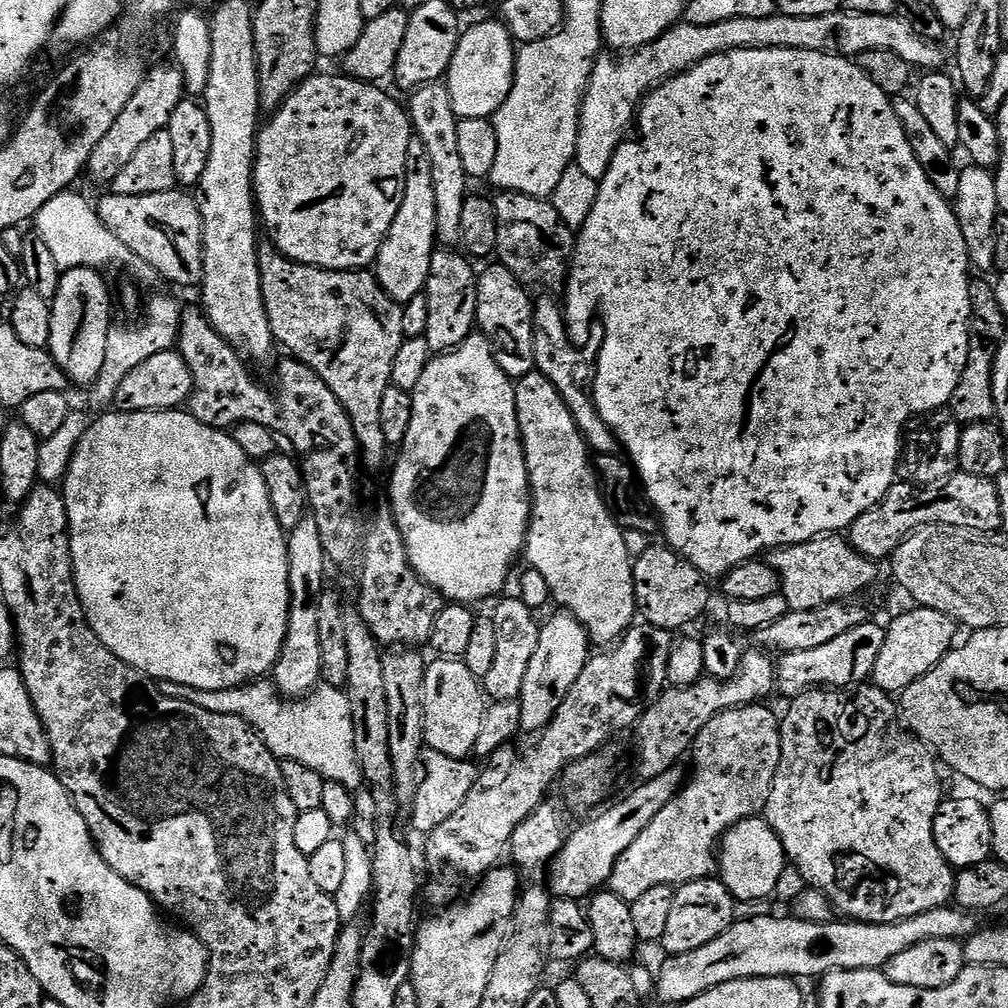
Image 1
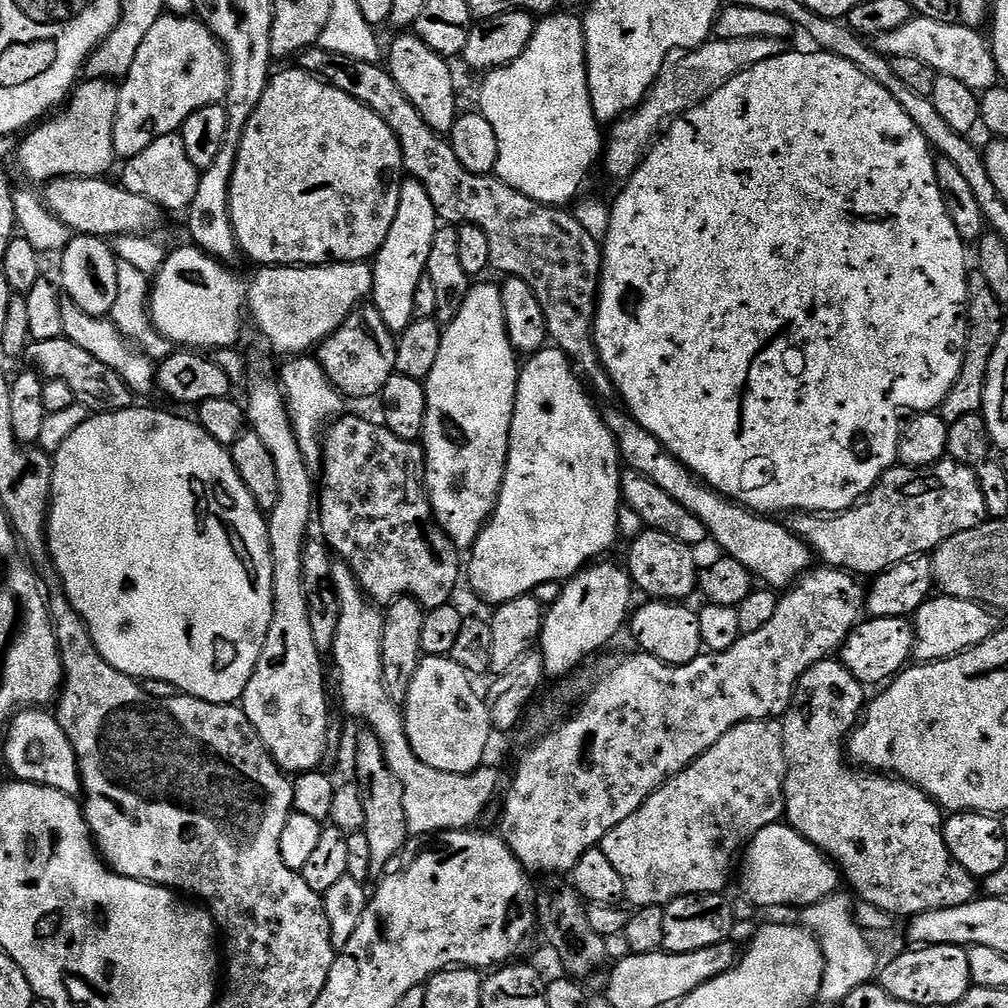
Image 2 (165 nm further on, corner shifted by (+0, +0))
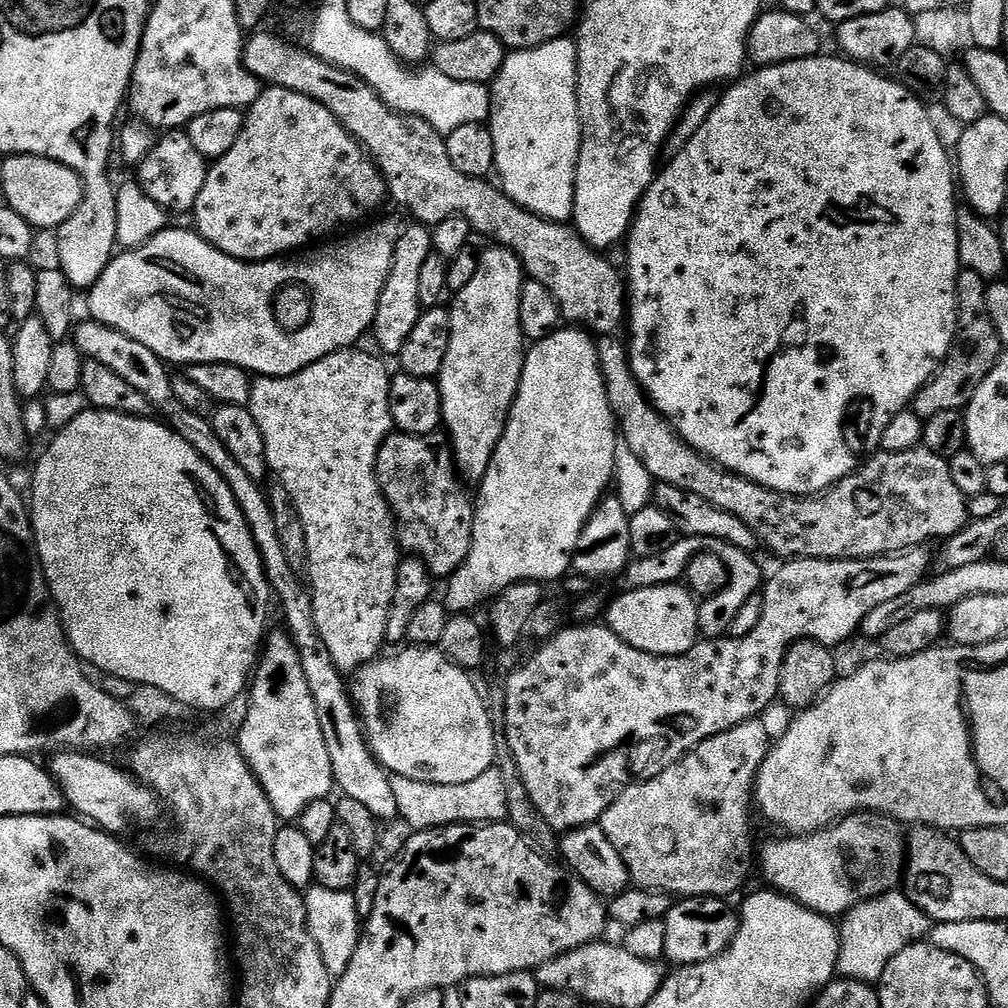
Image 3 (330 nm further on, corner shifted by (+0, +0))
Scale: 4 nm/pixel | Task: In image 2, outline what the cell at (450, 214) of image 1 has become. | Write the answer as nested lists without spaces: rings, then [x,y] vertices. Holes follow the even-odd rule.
[[[400,34],[392,45],[386,48],[386,67],[388,73],[398,82],[398,90],[410,98],[410,103],[418,114],[422,114],[422,122],[430,126],[430,130],[441,134],[451,133],[458,115],[456,109],[456,80],[452,77],[452,68],[445,57],[440,56],[422,38],[414,34]]]

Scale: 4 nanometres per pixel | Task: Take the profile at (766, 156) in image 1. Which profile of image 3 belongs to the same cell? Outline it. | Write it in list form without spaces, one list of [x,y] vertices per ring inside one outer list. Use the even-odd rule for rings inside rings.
[[[821,54],[805,60],[772,64],[769,68],[757,67],[756,72],[749,71],[731,86],[723,89],[717,99],[714,110],[710,110],[710,118],[702,122],[698,134],[686,142],[681,152],[671,157],[668,165],[657,171],[656,179],[644,191],[640,204],[636,208],[636,216],[632,219],[632,227],[628,229],[626,247],[628,250],[628,265],[626,267],[626,303],[628,305],[628,357],[638,378],[653,406],[672,423],[672,428],[680,439],[687,442],[695,452],[700,452],[721,468],[747,480],[752,480],[758,486],[781,492],[784,496],[818,496],[834,487],[840,480],[845,480],[855,472],[861,462],[869,456],[881,451],[882,433],[890,426],[894,414],[905,411],[911,405],[912,399],[920,393],[920,388],[940,368],[940,363],[948,357],[952,348],[952,340],[956,337],[956,279],[960,273],[958,258],[958,230],[956,229],[956,209],[958,207],[958,180],[954,175],[954,164],[950,152],[944,149],[940,141],[940,132],[934,121],[928,117],[929,109],[924,101],[905,88],[899,79],[887,80],[887,75],[873,70],[855,60],[841,58],[839,55],[827,56]]]

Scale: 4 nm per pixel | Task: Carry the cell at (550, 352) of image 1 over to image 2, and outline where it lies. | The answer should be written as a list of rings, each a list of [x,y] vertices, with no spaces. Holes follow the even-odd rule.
[[[623,407],[603,409],[602,415],[610,434],[615,438],[620,451],[620,459],[629,468],[633,468],[642,478],[650,478],[654,486],[658,486],[680,503],[694,518],[706,526],[711,543],[720,547],[725,556],[734,558],[734,562],[742,562],[746,570],[761,585],[773,590],[787,590],[813,567],[814,557],[808,543],[800,540],[787,527],[775,524],[775,519],[764,514],[757,514],[751,508],[743,508],[735,500],[727,500],[720,492],[715,492],[703,480],[693,476],[678,458],[660,447],[658,438],[643,428],[634,417],[628,415]]]

